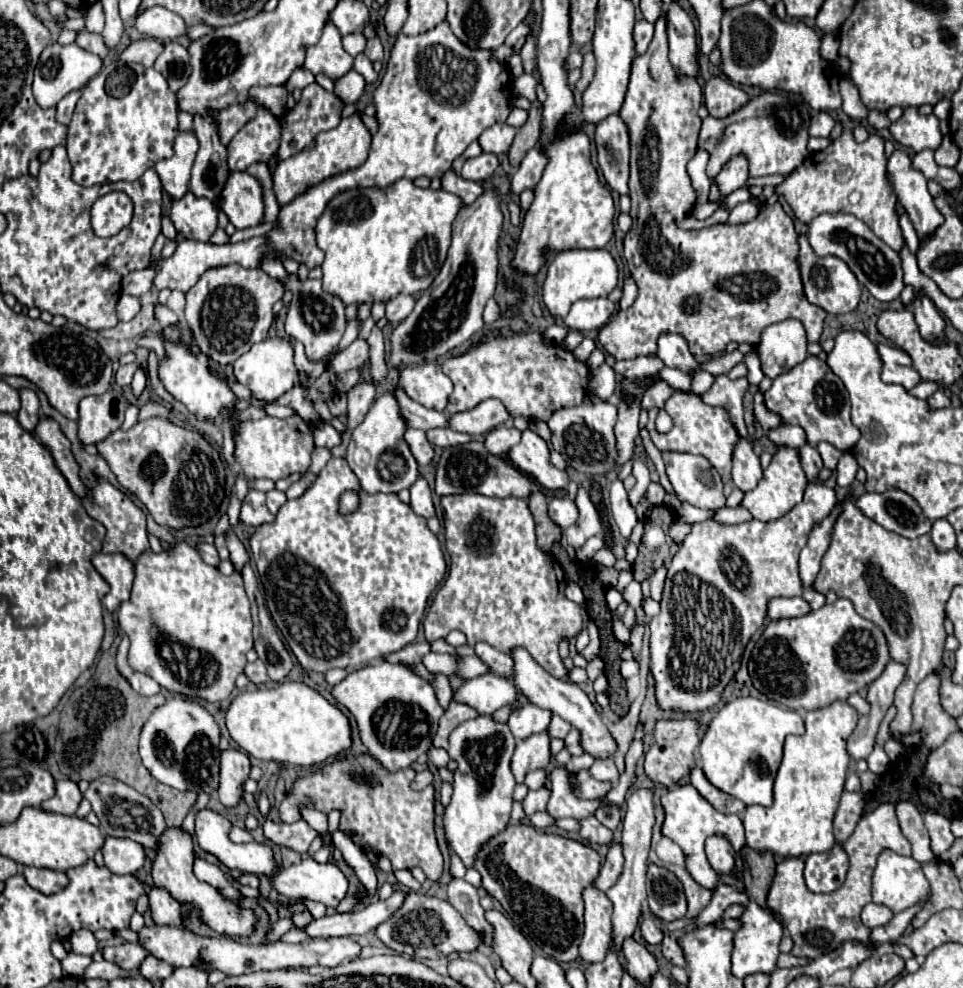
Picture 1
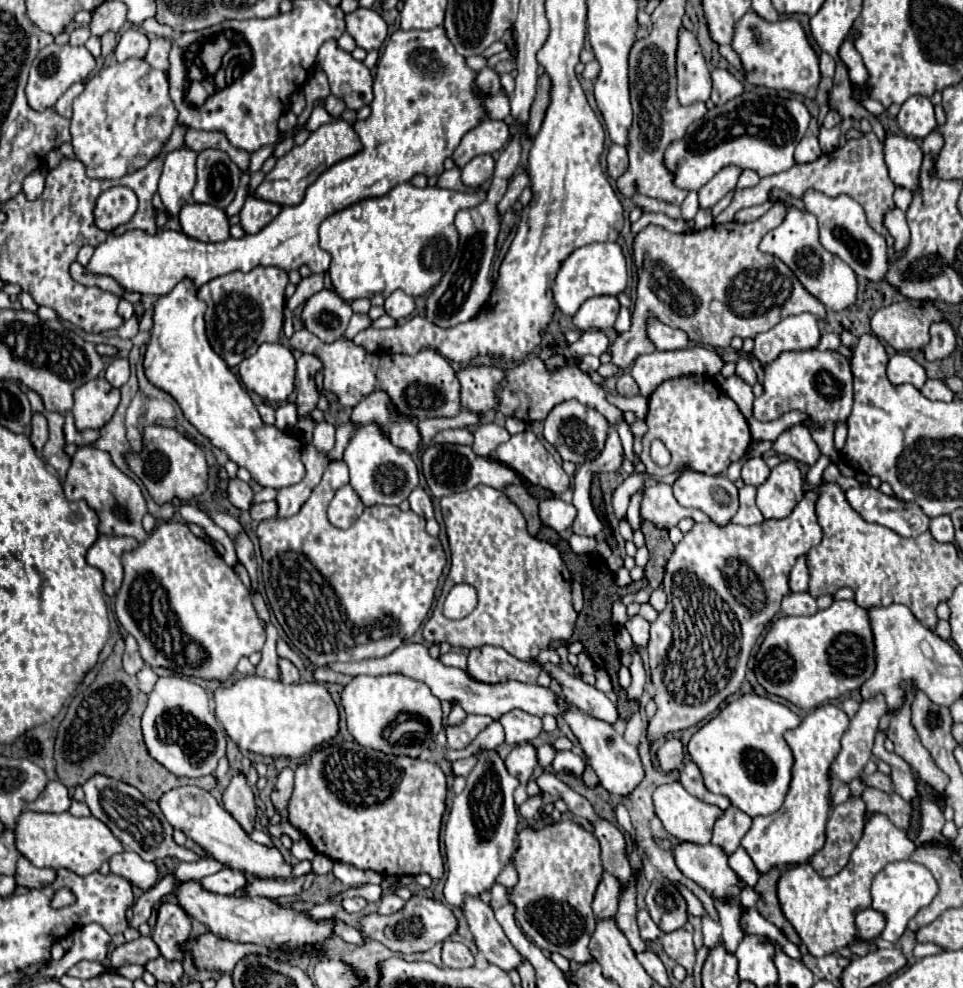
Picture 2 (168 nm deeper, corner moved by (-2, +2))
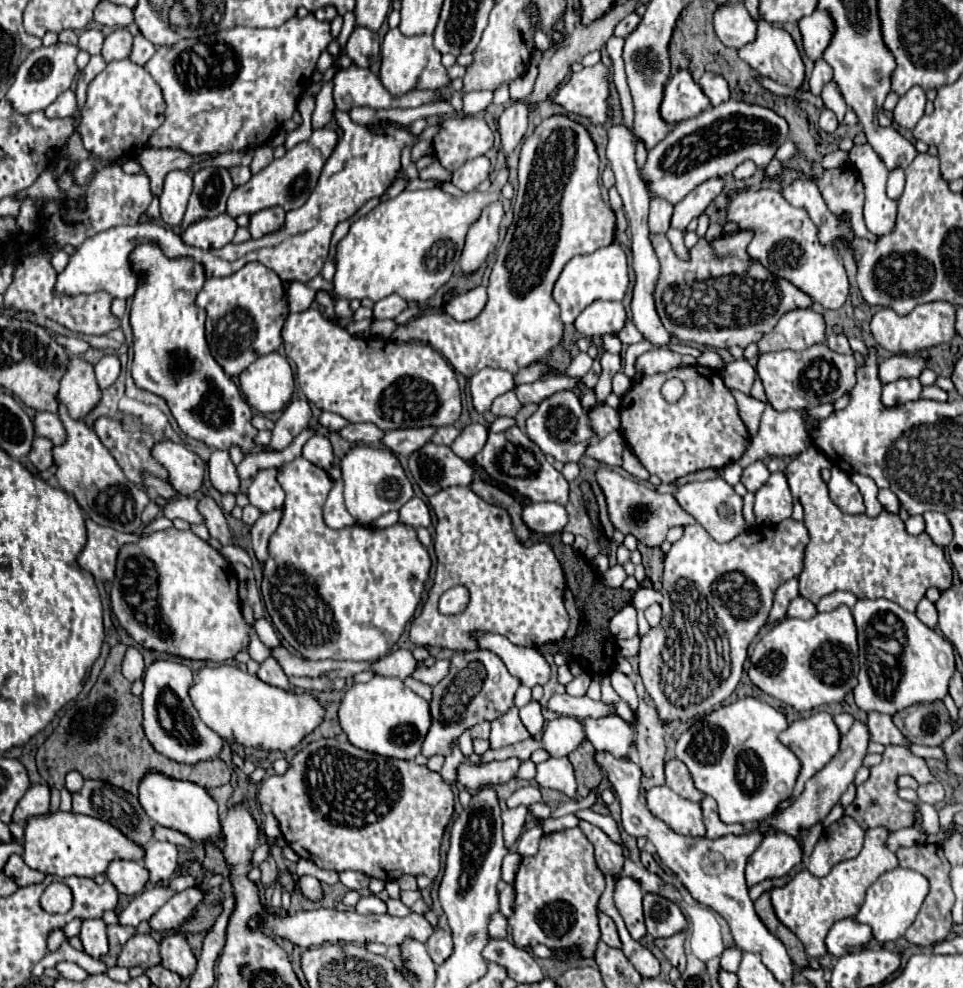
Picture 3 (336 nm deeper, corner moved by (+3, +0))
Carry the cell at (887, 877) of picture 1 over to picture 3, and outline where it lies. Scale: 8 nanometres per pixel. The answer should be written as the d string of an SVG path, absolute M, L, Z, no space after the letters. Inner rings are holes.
M894 868L886 874L882 874L866 892L866 900L860 908L860 912L856 914L858 922L864 922L868 926L872 926L874 938L878 942L892 942L898 940L900 936L904 936L904 932L908 930L908 926L914 922L926 894L930 890L928 880L918 874L916 870L910 868Z

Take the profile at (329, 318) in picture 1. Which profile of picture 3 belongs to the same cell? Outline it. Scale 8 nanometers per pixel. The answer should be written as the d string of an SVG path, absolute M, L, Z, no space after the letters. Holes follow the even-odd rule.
M292 400L288 404L288 408L284 408L282 416L278 418L274 430L272 430L272 440L270 440L270 448L272 450L282 450L286 448L302 430L308 428L308 422L312 418L312 410L310 404L306 400Z

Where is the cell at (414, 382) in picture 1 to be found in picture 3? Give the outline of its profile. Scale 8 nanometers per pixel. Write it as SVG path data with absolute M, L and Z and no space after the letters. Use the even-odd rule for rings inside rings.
M320 310L290 314L282 328L286 356L296 362L296 378L308 402L340 414L348 422L372 422L382 430L450 426L460 416L460 388L454 368L430 346L356 338L332 324Z

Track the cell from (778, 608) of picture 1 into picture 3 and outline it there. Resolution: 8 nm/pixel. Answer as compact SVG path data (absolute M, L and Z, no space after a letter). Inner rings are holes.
M798 596L798 598L794 598L794 600L790 602L790 606L788 606L788 612L786 612L786 614L788 614L788 616L792 616L792 618L808 620L808 618L812 618L812 616L816 614L816 606L814 606L810 600L806 600L806 598Z

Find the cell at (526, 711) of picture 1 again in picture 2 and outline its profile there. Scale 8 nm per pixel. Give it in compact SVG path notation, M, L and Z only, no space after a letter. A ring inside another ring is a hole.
M511 710L503 714L499 718L499 724L505 728L505 742L511 746L531 742L541 734L541 718L531 716L523 710Z

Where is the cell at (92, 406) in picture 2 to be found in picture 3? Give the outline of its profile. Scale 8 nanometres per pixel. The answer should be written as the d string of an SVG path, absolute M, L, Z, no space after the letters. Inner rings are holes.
M70 356L58 396L68 408L70 418L84 420L102 400L102 390L94 378L94 368L82 358Z

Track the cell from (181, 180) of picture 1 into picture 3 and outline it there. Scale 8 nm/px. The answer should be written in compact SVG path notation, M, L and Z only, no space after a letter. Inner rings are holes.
M172 170L166 174L164 190L160 196L160 214L168 226L180 226L186 202L192 192L192 176L186 170Z

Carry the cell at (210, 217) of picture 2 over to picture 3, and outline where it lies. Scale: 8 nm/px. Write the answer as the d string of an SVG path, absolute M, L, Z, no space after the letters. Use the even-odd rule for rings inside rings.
M220 214L218 218L202 218L192 222L184 232L182 240L190 246L208 250L208 248L222 248L232 242L236 232L236 222L228 214Z

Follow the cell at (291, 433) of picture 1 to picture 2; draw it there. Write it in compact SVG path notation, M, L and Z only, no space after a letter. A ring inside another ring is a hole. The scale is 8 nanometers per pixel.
M183 278L169 294L159 296L153 302L153 328L151 328L151 336L149 336L145 360L143 360L147 380L157 388L169 392L179 404L179 408L183 410L183 416L205 438L209 438L213 446L221 448L233 462L247 468L259 486L281 490L301 482L301 478L305 476L305 466L301 462L301 448L303 448L301 440L295 440L291 432L277 430L275 426L263 424L247 390L239 384L237 376L229 370L229 366L213 352L205 334L205 310L207 310L207 304L197 298L197 288L189 278Z

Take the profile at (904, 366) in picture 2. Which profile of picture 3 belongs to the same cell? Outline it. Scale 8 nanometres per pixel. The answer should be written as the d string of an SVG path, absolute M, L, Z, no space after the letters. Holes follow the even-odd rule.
M900 378L898 382L888 382L882 392L884 406L902 404L908 400L918 400L922 392L922 384L918 378Z

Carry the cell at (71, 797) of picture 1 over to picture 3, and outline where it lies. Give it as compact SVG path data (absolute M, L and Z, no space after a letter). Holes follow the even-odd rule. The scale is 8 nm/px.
M34 784L22 796L14 810L14 822L26 822L30 816L50 812L50 788L46 784Z

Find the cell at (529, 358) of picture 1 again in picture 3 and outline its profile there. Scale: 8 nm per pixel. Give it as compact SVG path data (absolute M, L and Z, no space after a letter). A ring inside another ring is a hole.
M588 408L586 410L596 438L606 438L610 432L618 430L618 410L614 408Z

